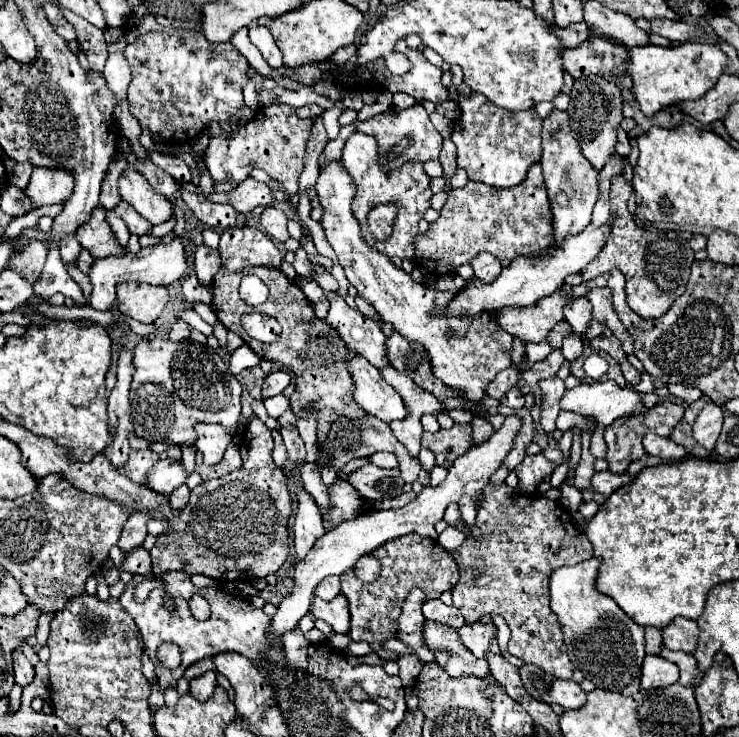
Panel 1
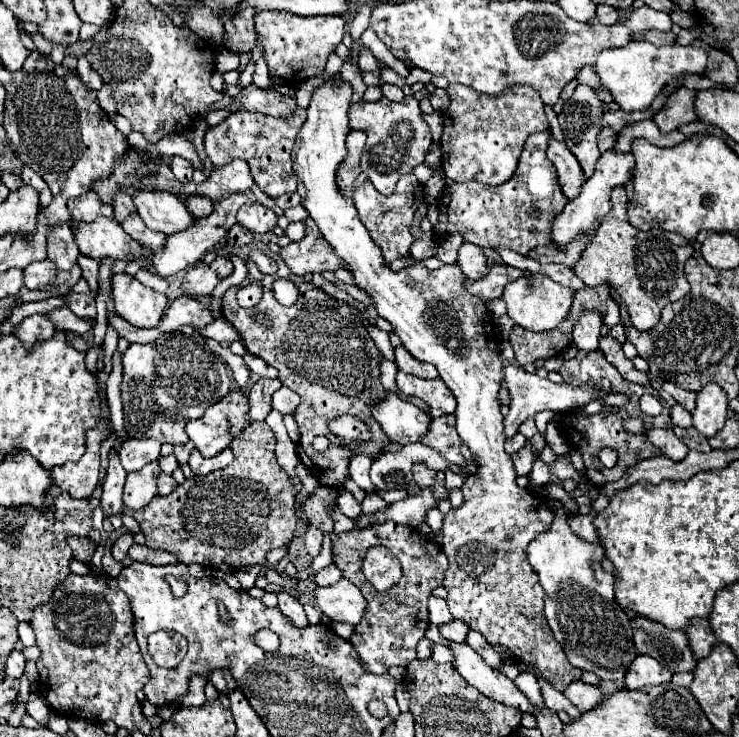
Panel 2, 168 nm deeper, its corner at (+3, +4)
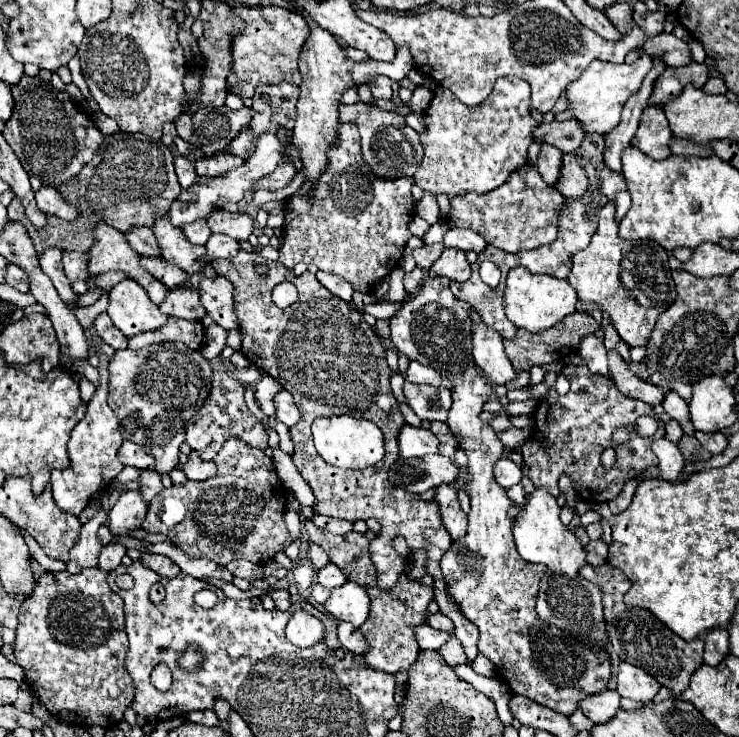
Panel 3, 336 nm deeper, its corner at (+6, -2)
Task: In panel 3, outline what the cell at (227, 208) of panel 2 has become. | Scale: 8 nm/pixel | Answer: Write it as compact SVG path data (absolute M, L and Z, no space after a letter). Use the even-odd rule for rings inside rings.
M212 233L208 243L206 243L206 255L200 259L200 263L206 263L206 261L212 261L216 257L220 259L228 259L228 257L234 257L238 253L238 241L234 241L232 237L226 237L226 235L220 235L220 233Z

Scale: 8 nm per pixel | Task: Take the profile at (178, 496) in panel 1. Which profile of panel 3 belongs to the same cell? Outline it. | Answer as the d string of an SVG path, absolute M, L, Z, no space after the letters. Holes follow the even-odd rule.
M148 469L142 473L142 477L140 477L138 483L140 483L140 491L142 491L142 495L144 495L144 499L148 503L164 489L164 485L160 481L160 475L156 471L148 471Z

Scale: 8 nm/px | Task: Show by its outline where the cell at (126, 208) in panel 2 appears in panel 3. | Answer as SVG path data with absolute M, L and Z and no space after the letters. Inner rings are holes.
M134 227L130 233L126 231L124 237L126 237L126 241L128 241L140 255L150 255L150 257L152 257L152 255L160 255L152 229L148 229L148 227Z

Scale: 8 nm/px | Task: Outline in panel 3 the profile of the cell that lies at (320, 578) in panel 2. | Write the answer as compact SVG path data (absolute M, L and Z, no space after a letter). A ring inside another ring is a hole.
M328 563L326 567L322 567L322 569L316 573L316 579L318 579L318 583L320 583L322 587L326 587L326 589L334 589L334 587L338 587L338 585L342 585L342 583L346 581L346 577L342 575L342 571L336 569L334 563Z

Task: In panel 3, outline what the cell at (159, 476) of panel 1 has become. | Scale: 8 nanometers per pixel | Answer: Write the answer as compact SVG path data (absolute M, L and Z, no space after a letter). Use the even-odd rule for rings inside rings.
M140 489L122 493L116 505L110 509L110 517L108 517L110 531L114 535L126 537L130 529L136 529L142 525L146 509L148 509L148 503L142 499Z

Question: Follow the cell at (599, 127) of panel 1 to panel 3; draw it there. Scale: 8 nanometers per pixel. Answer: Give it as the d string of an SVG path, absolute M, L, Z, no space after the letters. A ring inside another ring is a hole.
M576 151L566 153L562 159L562 181L558 181L556 189L564 197L582 197L588 189L588 175L582 167L582 157Z

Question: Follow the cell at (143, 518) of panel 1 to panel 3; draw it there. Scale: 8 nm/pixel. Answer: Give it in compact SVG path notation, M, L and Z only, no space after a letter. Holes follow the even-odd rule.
M108 543L108 545L102 549L102 553L100 553L98 567L104 569L104 571L114 571L116 567L120 567L120 561L122 561L124 555L126 555L126 547L124 547L124 545Z

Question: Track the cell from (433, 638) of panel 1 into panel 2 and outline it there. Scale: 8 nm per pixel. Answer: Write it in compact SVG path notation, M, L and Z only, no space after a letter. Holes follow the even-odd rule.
M451 643L451 651L455 653L453 667L469 681L475 689L479 689L483 695L487 695L493 701L499 701L509 707L517 707L523 713L535 715L533 703L515 687L511 679L507 679L497 669L489 667L487 663L481 663L481 657L469 649L465 643Z

